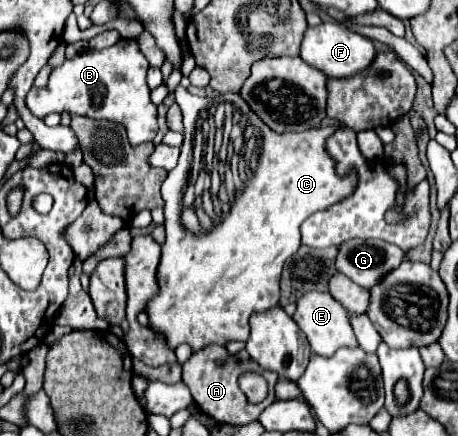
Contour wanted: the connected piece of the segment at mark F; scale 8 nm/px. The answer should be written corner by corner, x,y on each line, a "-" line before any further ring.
326,21
316,27
308,27
304,33
302,53
300,53
300,57
308,65
324,71
328,77
354,75
356,71
362,71
364,67
368,67
368,63
372,63
374,55
376,55
376,47
374,47
372,39
366,39
366,37
362,37
362,35
358,35
358,33
354,33
334,21

